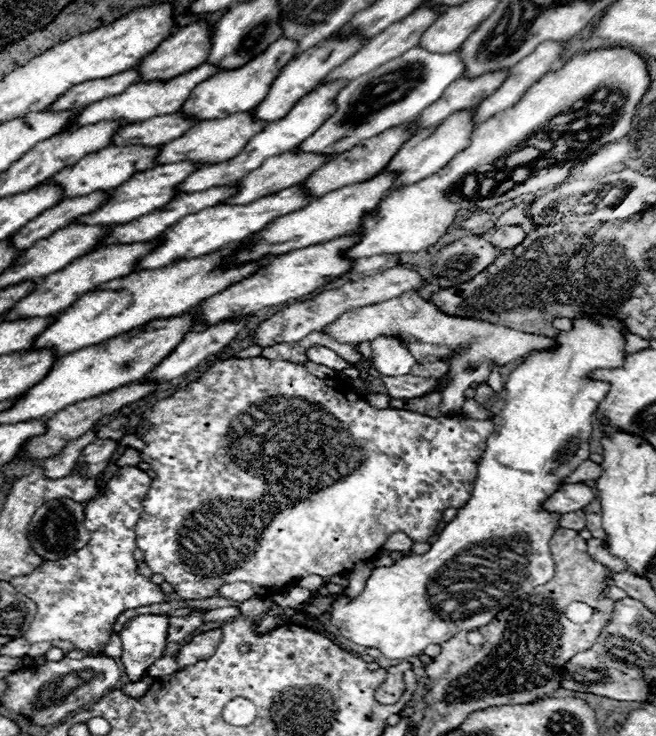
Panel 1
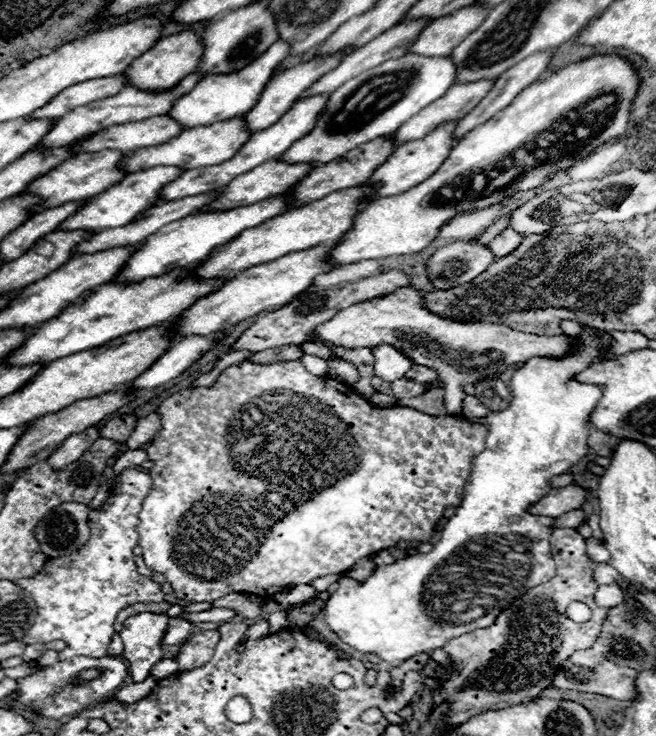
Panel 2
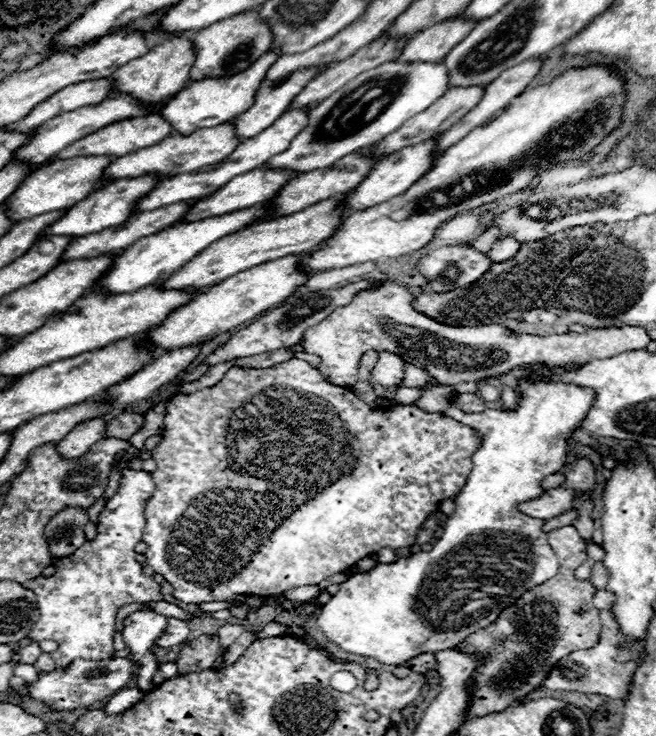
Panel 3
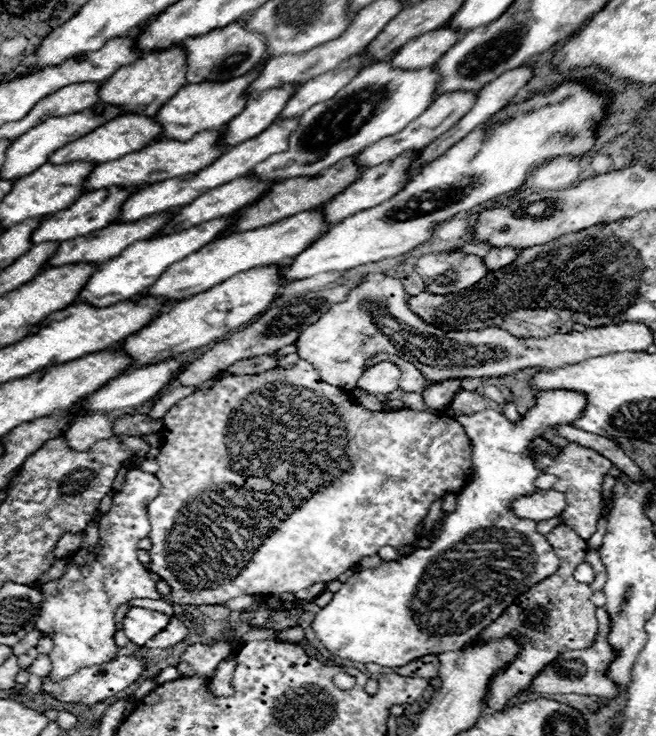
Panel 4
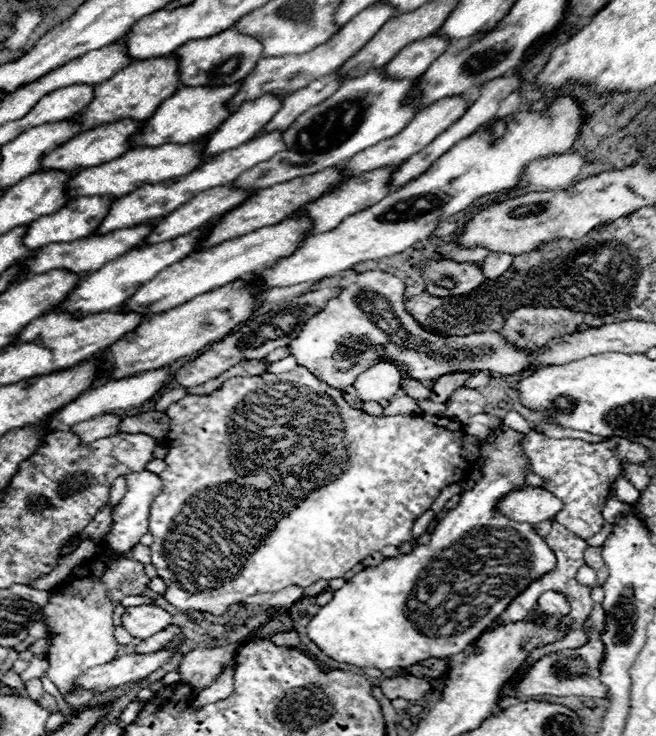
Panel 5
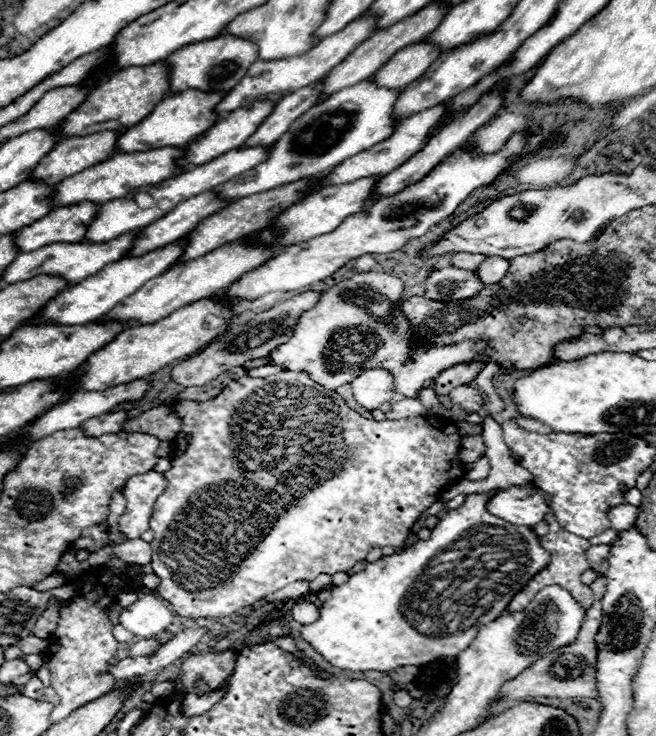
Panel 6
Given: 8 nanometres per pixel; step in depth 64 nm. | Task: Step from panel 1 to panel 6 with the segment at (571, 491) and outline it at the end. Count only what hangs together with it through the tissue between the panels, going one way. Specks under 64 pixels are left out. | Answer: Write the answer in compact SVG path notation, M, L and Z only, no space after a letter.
M512 486L494 494L486 502L486 510L510 524L532 528L544 520L544 514L550 510L550 506L544 502L542 490L534 486Z

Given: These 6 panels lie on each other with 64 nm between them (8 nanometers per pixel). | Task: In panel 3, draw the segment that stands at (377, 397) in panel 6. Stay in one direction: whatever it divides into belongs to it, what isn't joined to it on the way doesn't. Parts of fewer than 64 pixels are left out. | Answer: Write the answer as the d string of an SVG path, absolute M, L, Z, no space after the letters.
M380 352L380 358L376 366L372 368L370 386L382 386L382 388L394 388L400 384L404 376L404 360L390 352Z

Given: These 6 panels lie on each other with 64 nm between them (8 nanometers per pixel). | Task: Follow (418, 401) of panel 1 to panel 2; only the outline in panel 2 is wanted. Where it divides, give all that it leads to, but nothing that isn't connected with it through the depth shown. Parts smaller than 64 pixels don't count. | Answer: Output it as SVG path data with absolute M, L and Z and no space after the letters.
M430 388L422 396L398 400L398 404L400 406L408 406L408 408L418 408L420 412L426 412L430 416L446 414L446 408L444 408L444 388Z

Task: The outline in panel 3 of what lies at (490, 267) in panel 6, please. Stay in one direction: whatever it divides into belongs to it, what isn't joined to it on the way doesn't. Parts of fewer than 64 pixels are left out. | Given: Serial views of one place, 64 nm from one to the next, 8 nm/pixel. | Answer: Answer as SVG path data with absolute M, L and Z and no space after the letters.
M504 238L504 240L494 242L494 246L488 252L488 258L492 262L506 262L514 258L518 250L520 250L520 242L514 242L514 238Z

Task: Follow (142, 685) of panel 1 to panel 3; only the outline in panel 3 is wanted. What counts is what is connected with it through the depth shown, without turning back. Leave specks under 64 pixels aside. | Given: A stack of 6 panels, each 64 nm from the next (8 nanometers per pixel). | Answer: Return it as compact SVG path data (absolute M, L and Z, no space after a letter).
M126 688L126 690L120 690L106 706L104 706L104 712L108 716L116 716L116 714L122 714L124 710L128 710L130 706L134 706L144 694L138 690L138 688Z

